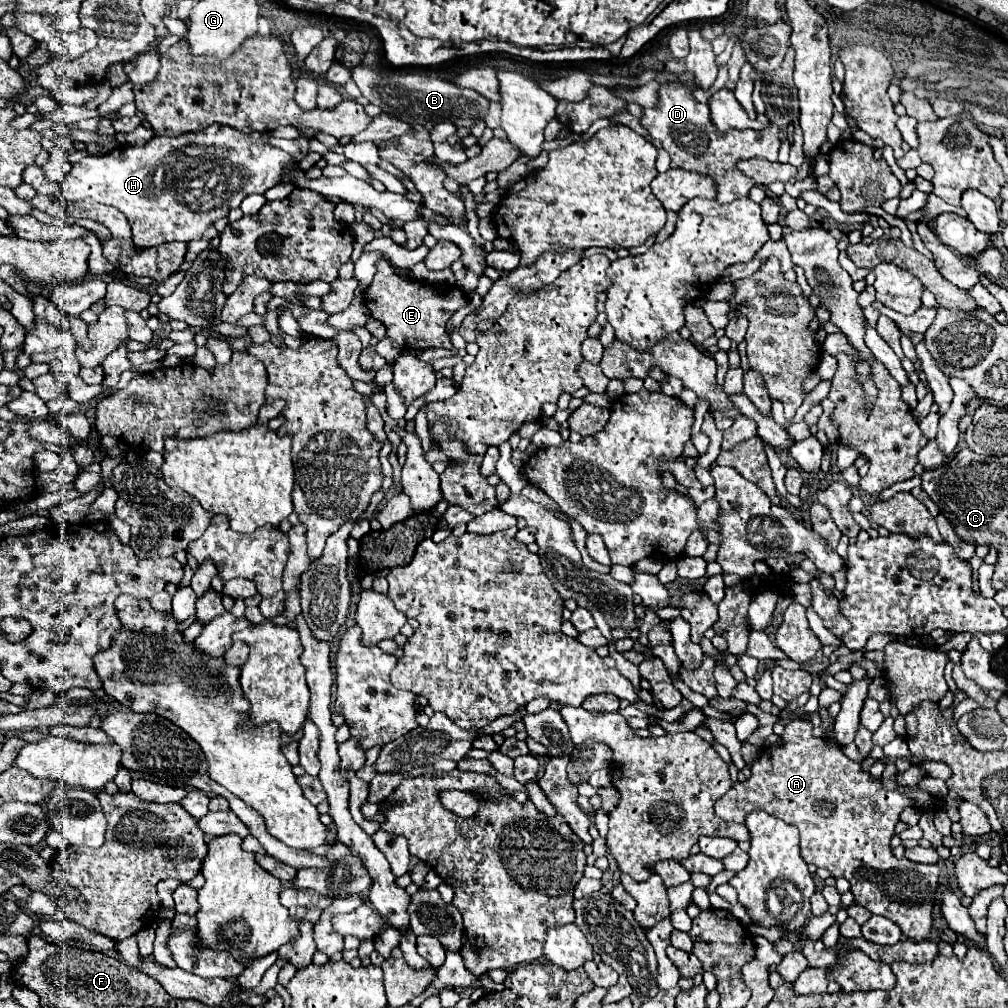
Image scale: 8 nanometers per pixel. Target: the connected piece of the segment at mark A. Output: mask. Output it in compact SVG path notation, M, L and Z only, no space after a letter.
M794 720L786 726L782 744L760 750L760 756L752 762L752 776L746 782L736 782L714 810L728 822L744 822L752 810L766 810L794 824L800 830L800 850L806 864L826 868L834 878L846 878L856 904L896 922L906 938L924 940L932 930L932 906L940 868L936 864L898 860L890 848L892 830L904 808L934 812L942 808L942 798L934 798L918 788L924 776L924 768L910 766L896 774L898 786L908 786L910 790L886 790L882 780L872 778L868 770L848 760L838 742L816 738L810 722Z

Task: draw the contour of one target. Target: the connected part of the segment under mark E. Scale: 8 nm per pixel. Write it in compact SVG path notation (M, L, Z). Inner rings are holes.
M388 262L378 264L378 272L364 292L364 304L370 310L370 316L380 320L386 330L388 338L394 340L402 350L426 350L426 348L452 348L452 342L446 334L446 322L450 316L466 306L466 294L456 286L424 286L416 280L402 278L392 272Z

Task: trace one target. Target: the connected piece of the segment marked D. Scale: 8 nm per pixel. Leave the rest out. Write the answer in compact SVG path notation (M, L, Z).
M662 86L658 88L658 102L652 108L642 110L640 124L650 132L652 140L658 140L660 146L670 154L670 168L682 168L690 172L700 172L712 176L718 188L716 200L722 204L734 202L738 198L748 196L754 180L748 180L738 168L736 162L744 158L766 158L778 160L778 128L768 124L762 130L734 130L734 132L718 132L710 120L708 104L700 104L688 88Z

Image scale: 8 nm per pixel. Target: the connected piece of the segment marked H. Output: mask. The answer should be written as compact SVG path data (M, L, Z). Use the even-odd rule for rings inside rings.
M220 124L182 136L154 136L144 146L118 146L104 156L82 158L72 164L72 170L62 184L62 200L78 202L92 198L118 208L132 226L134 246L152 248L166 242L192 242L202 238L210 224L228 216L246 196L264 194L284 180L294 188L306 188L322 196L336 196L346 202L378 208L392 220L408 222L420 216L420 206L410 202L404 194L376 192L370 184L350 174L342 178L320 176L310 180L304 172L298 172L296 160L288 152L266 144L262 138L254 140L240 130ZM226 158L232 158L232 164Z

